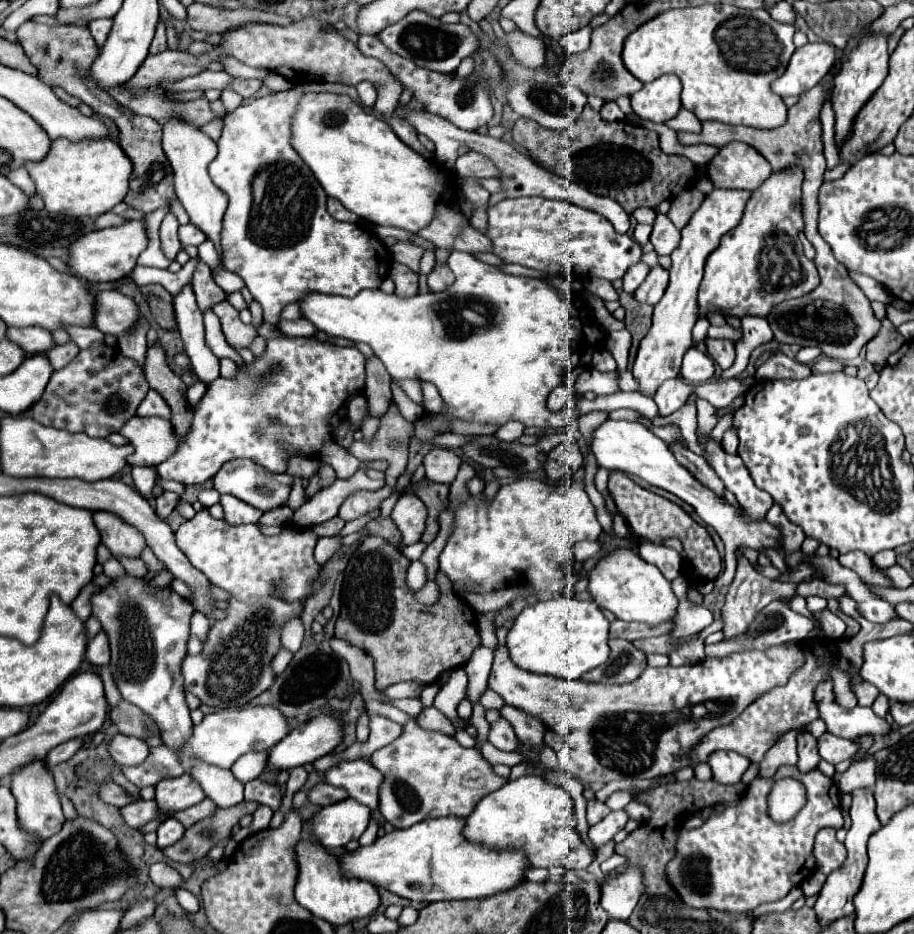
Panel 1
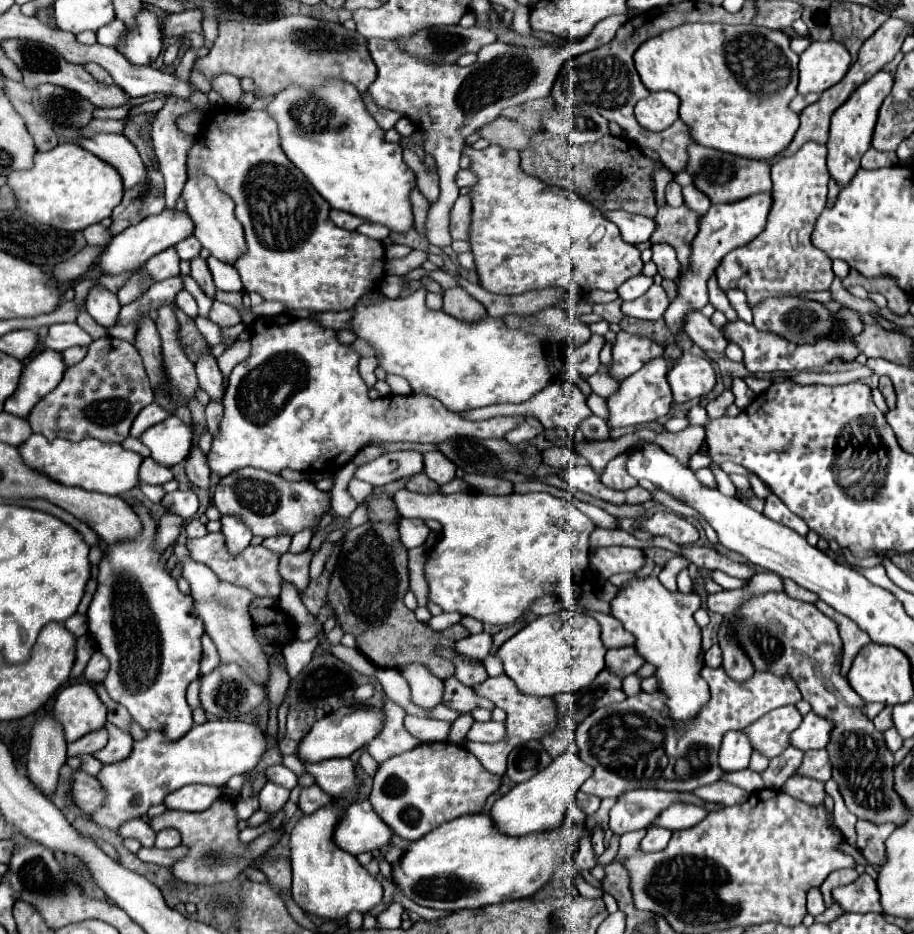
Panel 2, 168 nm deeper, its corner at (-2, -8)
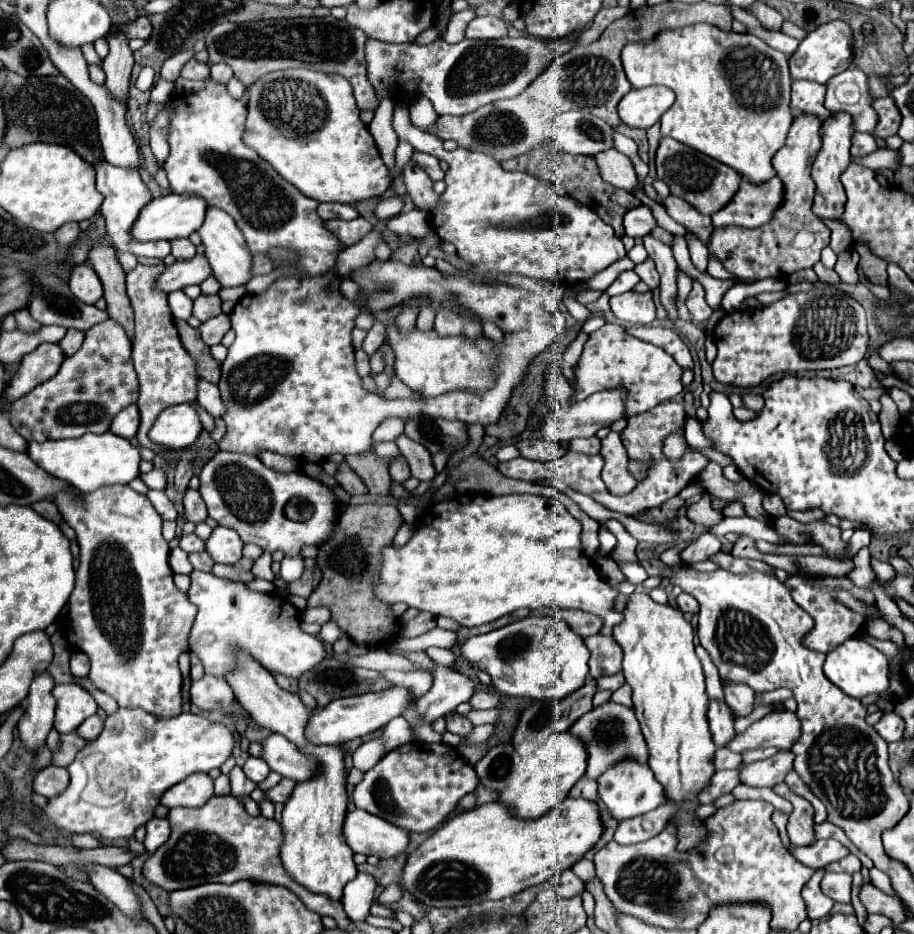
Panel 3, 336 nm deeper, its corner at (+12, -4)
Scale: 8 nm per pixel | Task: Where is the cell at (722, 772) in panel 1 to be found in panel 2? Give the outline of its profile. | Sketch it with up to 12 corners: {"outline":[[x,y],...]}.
{"outline":[[728,731],[720,745],[720,767],[748,767],[752,745],[742,731]]}

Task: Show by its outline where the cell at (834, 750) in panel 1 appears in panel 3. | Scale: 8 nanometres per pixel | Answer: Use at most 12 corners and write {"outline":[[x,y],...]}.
{"outline":[[790,751],[744,763],[740,783],[774,787],[794,767]]}

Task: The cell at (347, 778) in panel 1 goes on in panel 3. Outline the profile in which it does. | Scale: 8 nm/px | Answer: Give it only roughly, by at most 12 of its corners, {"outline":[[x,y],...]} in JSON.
{"outline":[[272,733],[262,743],[268,767],[296,783],[320,767],[292,741]]}

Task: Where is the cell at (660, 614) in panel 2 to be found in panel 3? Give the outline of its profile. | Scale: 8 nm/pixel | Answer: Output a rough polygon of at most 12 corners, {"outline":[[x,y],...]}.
{"outline":[[644,591],[612,631],[678,849],[706,837],[704,671],[678,607]]}

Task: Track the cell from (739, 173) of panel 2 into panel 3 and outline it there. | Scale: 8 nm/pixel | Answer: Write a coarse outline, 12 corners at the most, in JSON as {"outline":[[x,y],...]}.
{"outline":[[670,137],[656,151],[658,179],[704,215],[742,181],[728,165]]}

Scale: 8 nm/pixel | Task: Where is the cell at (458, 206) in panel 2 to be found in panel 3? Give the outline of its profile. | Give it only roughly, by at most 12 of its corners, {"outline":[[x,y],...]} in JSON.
{"outline":[[414,159],[404,167],[404,183],[414,205],[434,213],[440,195]]}

